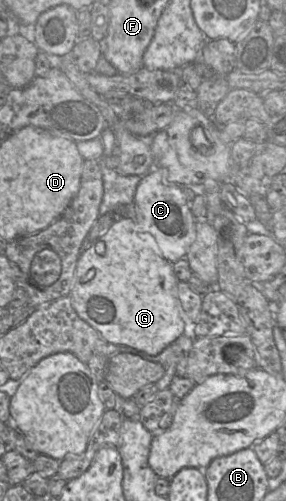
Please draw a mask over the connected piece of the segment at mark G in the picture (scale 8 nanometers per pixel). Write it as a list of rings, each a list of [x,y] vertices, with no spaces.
[[[130,217],[116,220],[98,241],[105,244],[104,254],[97,254],[92,245],[78,258],[69,295],[74,310],[109,344],[126,345],[152,356],[159,355],[185,332],[185,322],[180,317],[179,280],[173,272],[173,263],[163,256],[155,238],[149,232],[141,232]]]

